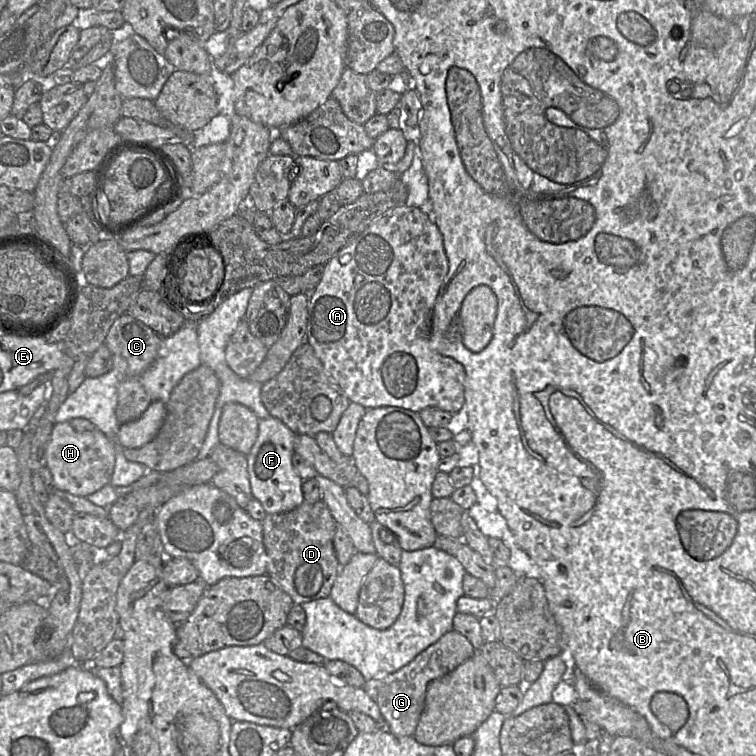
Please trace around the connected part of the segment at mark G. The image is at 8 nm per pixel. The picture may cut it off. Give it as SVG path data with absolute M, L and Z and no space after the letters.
M451 630L396 672L367 680L363 689L377 703L393 735L413 736L425 706L428 684L453 671L471 658L475 651L465 636Z

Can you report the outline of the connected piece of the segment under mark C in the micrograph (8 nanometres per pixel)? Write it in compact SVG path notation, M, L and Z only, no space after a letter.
M128 313L118 317L108 331L104 345L112 355L112 370L118 378L115 414L120 425L137 420L151 403L139 377L156 359L161 341L153 329Z

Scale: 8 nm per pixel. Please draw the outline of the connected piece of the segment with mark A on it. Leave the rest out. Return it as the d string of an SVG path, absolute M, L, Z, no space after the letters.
M407 205L394 208L375 220L325 265L320 283L309 294L306 341L313 347L325 371L340 386L351 402L358 403L366 409L396 406L416 413L425 408L438 408L452 415L463 407L466 376L464 366L453 358L444 356L432 348L434 305L448 270L449 261L444 250L443 236L440 230L420 209Z

